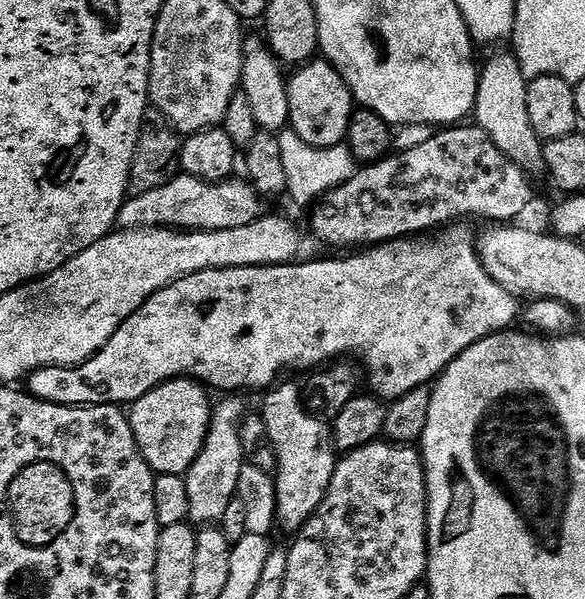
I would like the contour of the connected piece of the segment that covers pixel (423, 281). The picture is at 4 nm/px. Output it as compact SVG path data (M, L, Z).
M455 222L449 226L443 227L441 230L435 231L433 235L429 238L403 238L400 240L387 240L384 244L379 244L377 246L367 247L365 250L355 251L353 254L342 254L339 260L322 260L323 258L315 258L313 260L308 260L305 262L295 262L293 264L267 264L261 268L209 268L203 272L197 272L191 276L183 276L181 280L175 280L173 284L169 284L168 287L162 288L155 296L148 298L144 302L144 306L140 306L140 310L136 310L136 314L132 314L127 318L122 325L120 330L116 330L116 334L113 338L108 341L102 347L97 354L90 357L89 360L84 361L82 364L75 364L73 366L55 366L53 368L41 368L35 372L31 372L28 377L28 391L31 396L36 397L38 400L47 400L53 404L69 404L71 406L85 406L87 404L116 404L119 406L129 406L134 403L135 400L144 398L144 394L148 394L156 386L166 383L168 380L175 378L189 378L191 380L197 380L203 385L209 386L211 389L219 388L219 393L222 394L234 394L239 390L246 390L242 388L262 388L261 390L266 390L271 387L279 379L278 376L281 372L290 372L293 368L314 368L317 369L319 366L325 365L327 362L333 362L339 358L354 358L354 355L358 355L362 359L361 367L364 369L364 380L370 383L369 391L373 395L377 396L378 399L384 401L395 400L400 398L400 394L408 394L408 390L416 390L417 388L425 388L431 382L437 381L438 377L445 372L448 365L454 361L454 359L459 356L464 350L471 348L476 342L480 342L484 338L494 335L495 332L505 332L511 327L510 324L514 319L519 319L520 316L520 300L519 297L513 296L508 290L504 290L504 286L500 286L500 282L496 282L489 276L489 274L484 270L482 265L482 259L478 256L478 245L476 243L475 233L470 233L468 229L465 228L465 223Z

